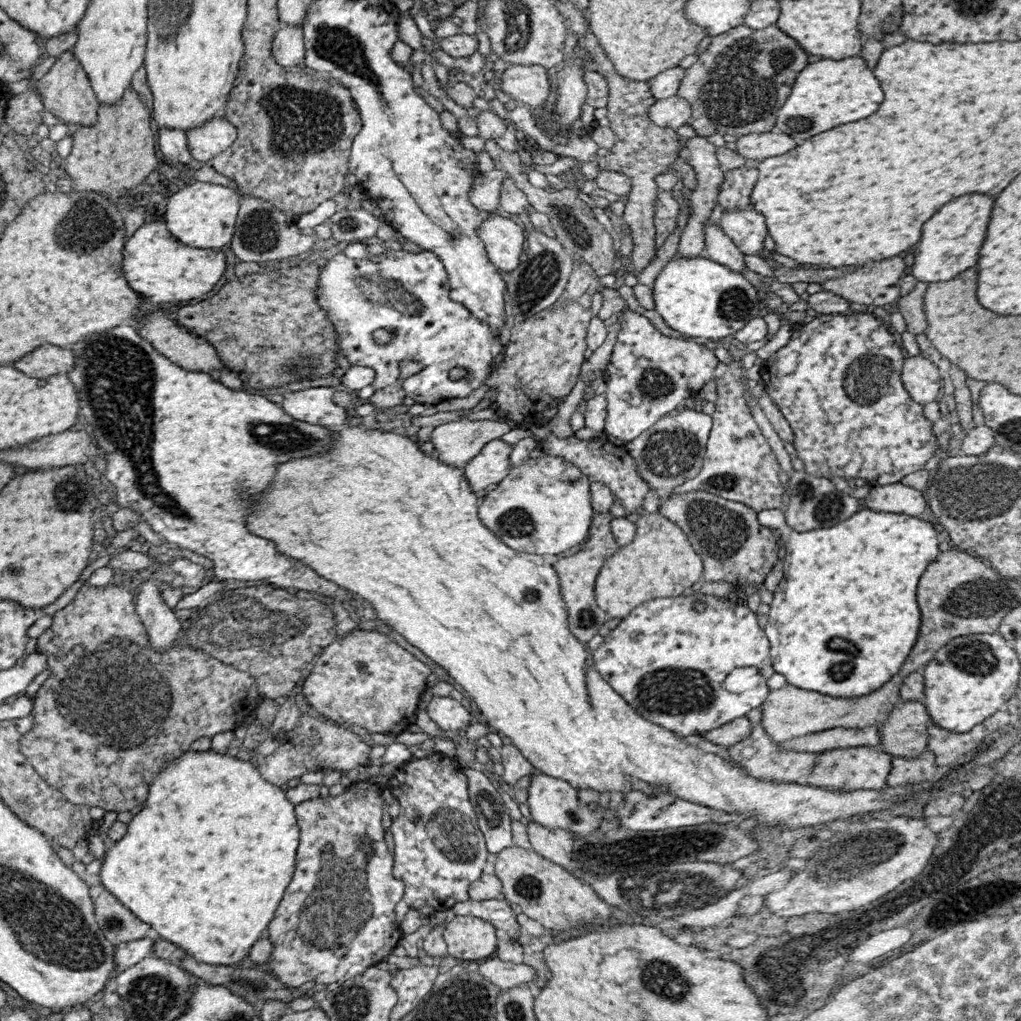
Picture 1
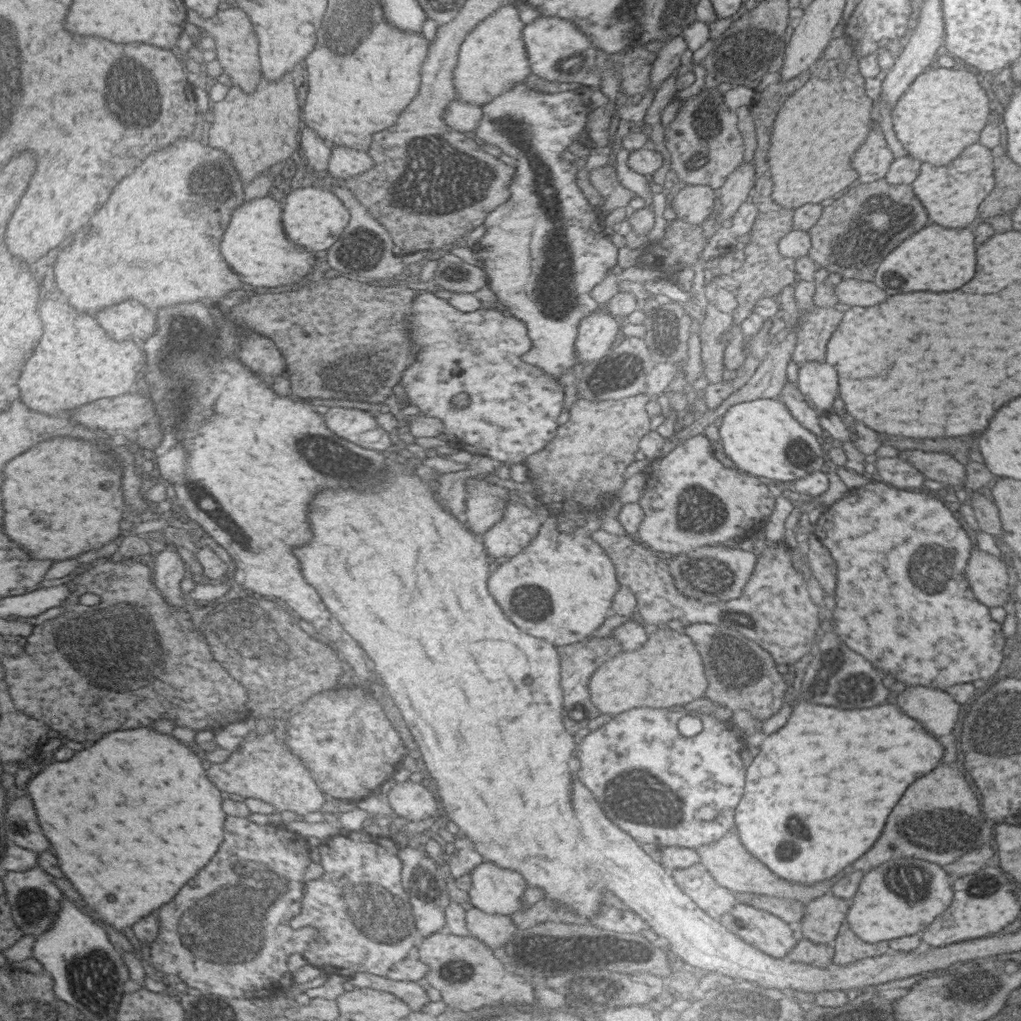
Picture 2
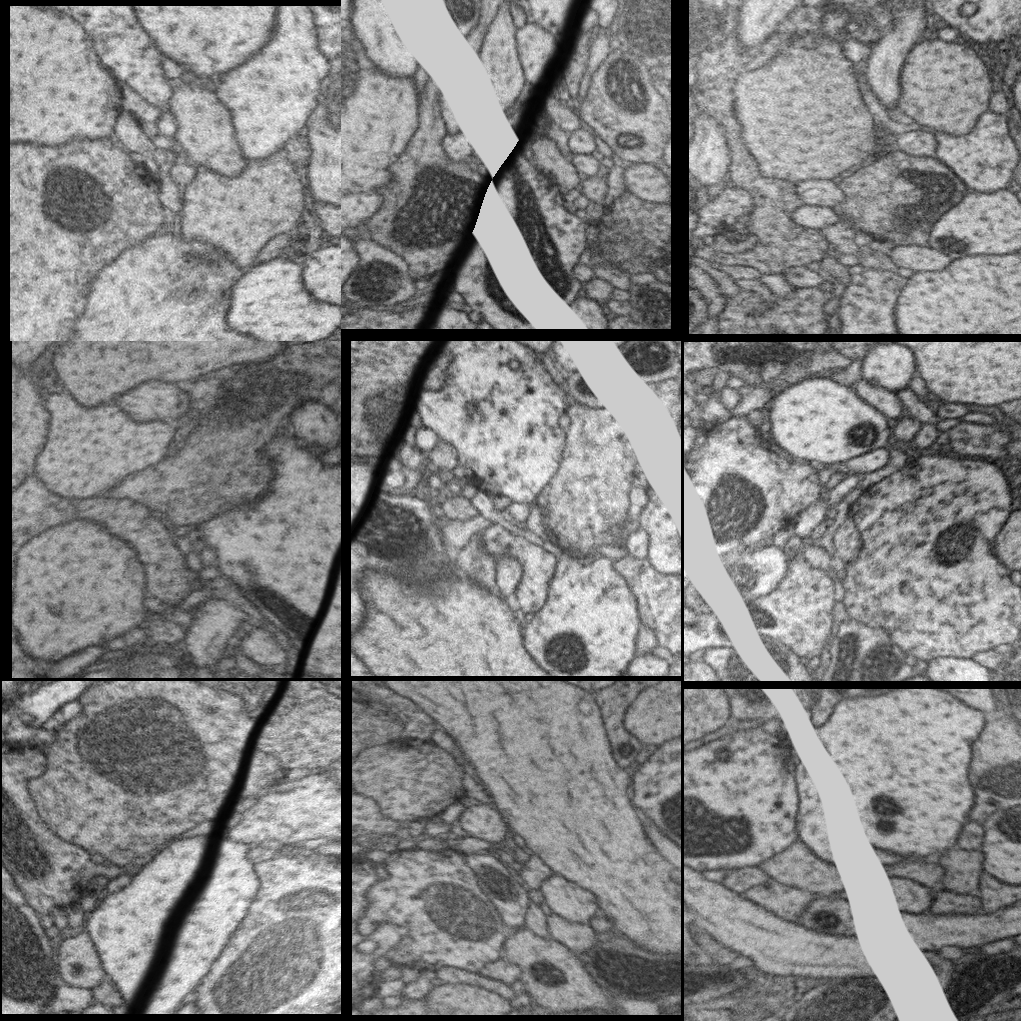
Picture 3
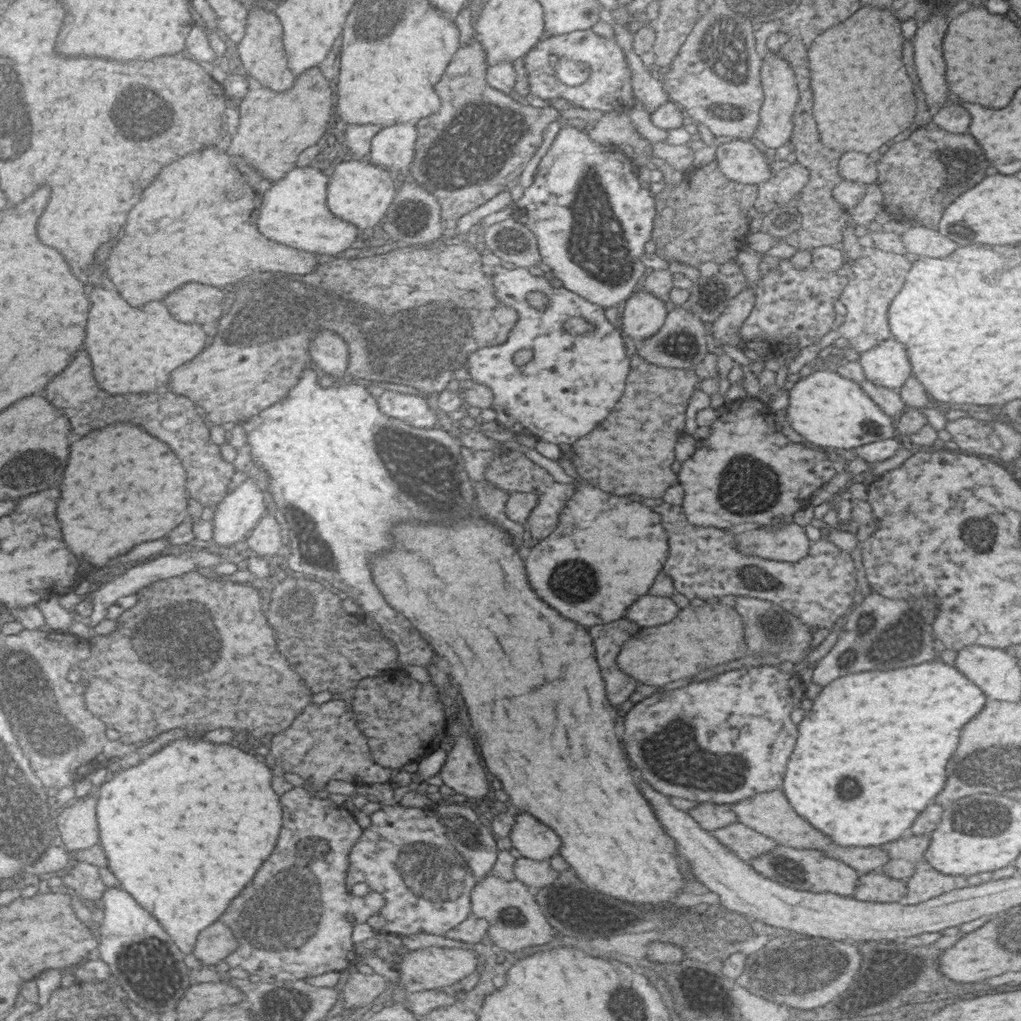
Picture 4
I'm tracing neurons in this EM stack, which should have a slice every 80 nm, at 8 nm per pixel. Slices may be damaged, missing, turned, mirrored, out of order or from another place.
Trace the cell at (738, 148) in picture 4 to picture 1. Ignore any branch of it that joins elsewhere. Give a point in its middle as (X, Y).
(526, 84)

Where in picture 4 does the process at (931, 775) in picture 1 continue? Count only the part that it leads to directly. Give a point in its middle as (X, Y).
(873, 887)

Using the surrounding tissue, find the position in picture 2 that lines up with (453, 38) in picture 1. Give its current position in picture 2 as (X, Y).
(639, 146)

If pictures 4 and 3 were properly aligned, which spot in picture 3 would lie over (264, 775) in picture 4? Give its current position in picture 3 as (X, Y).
(235, 847)

